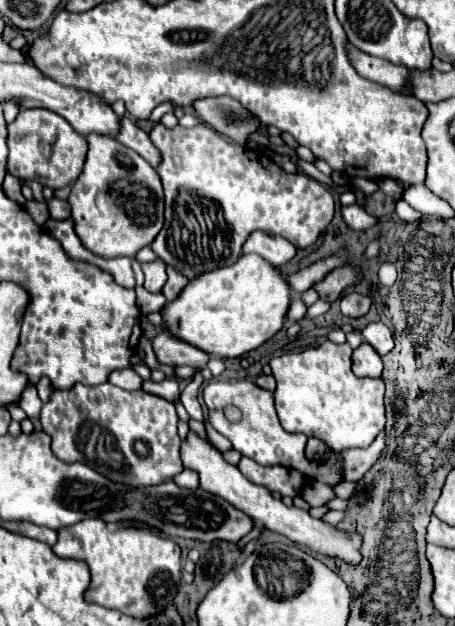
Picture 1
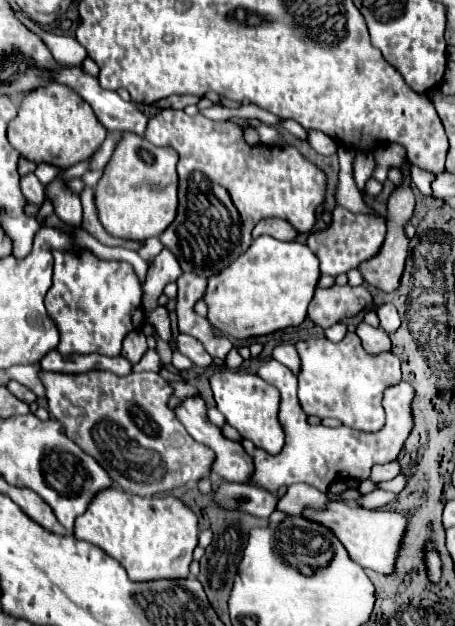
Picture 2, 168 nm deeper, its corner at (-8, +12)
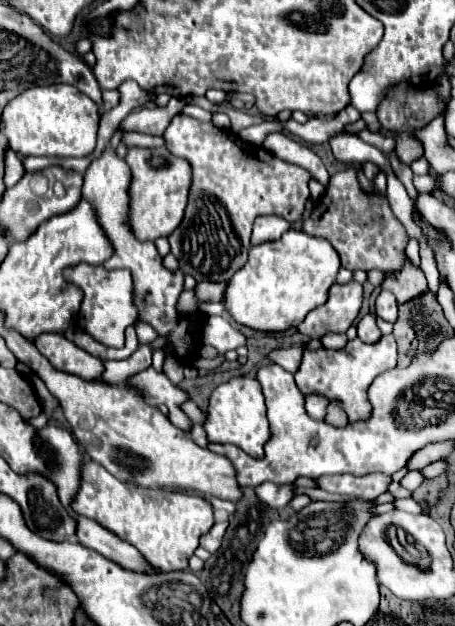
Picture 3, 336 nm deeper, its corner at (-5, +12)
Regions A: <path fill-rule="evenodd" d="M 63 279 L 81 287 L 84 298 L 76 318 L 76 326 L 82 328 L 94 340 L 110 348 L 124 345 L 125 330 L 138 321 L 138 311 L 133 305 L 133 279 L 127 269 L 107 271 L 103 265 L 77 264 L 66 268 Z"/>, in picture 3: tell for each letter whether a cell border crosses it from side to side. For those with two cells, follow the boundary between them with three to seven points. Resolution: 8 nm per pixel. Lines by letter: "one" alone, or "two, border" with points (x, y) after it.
A: one

